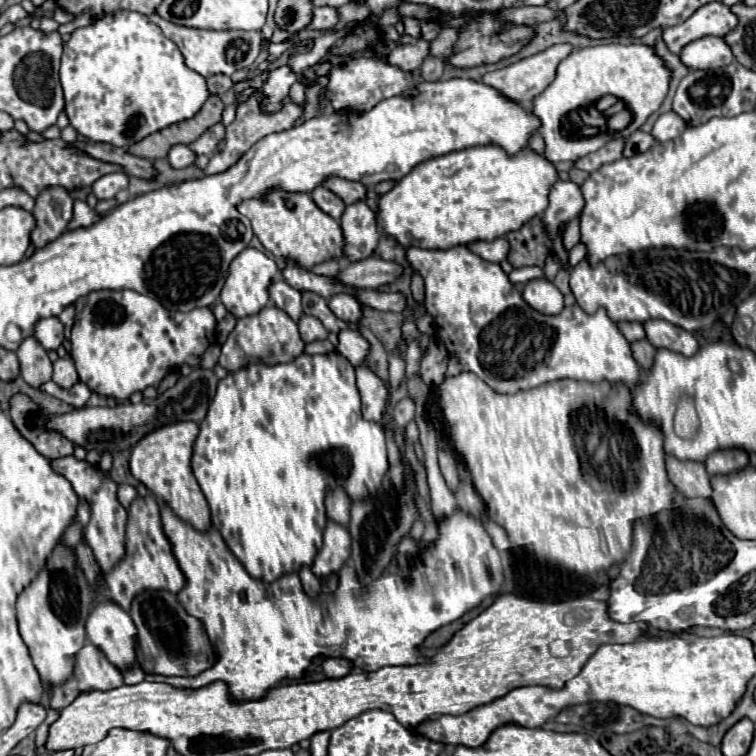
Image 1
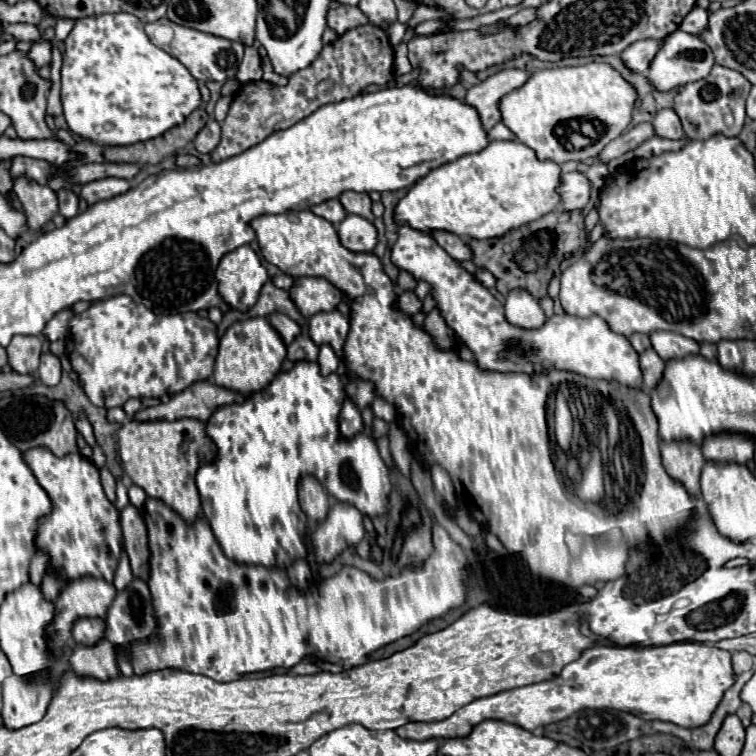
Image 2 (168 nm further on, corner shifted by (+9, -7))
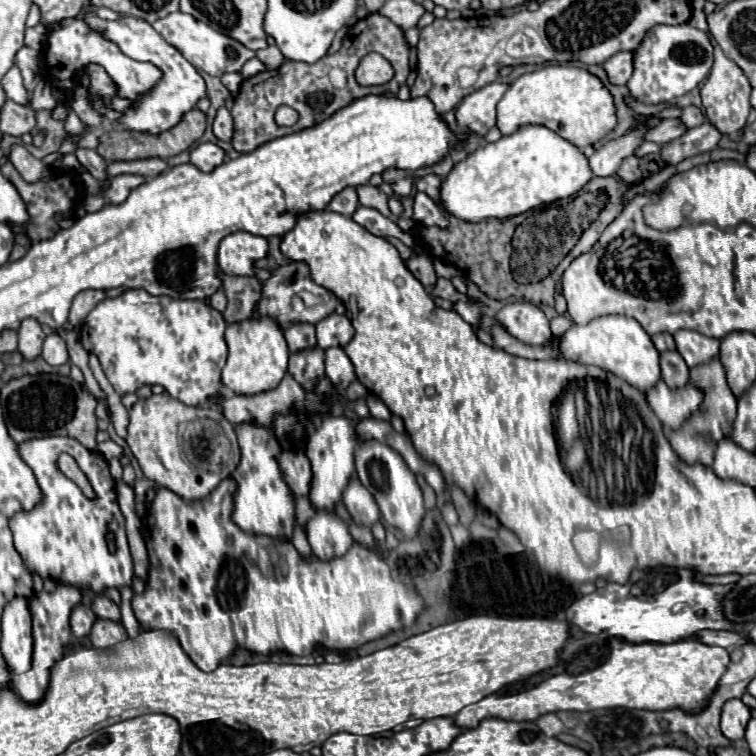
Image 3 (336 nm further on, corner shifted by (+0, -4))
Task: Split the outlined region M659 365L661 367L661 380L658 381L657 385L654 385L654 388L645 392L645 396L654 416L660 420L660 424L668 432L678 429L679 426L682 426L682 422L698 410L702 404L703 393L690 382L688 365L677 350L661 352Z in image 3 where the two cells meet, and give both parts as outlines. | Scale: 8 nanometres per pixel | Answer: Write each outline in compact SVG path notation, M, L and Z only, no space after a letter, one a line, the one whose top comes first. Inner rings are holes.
M677 350L661 352L659 365L661 380L665 381L669 389L681 389L691 381L688 365Z
M659 380L657 385L654 385L654 388L645 392L645 396L651 411L654 412L654 416L660 420L660 424L667 432L682 426L682 422L686 421L692 413L698 410L703 399L703 393L691 382L681 389L672 390L668 388L668 385L663 380Z

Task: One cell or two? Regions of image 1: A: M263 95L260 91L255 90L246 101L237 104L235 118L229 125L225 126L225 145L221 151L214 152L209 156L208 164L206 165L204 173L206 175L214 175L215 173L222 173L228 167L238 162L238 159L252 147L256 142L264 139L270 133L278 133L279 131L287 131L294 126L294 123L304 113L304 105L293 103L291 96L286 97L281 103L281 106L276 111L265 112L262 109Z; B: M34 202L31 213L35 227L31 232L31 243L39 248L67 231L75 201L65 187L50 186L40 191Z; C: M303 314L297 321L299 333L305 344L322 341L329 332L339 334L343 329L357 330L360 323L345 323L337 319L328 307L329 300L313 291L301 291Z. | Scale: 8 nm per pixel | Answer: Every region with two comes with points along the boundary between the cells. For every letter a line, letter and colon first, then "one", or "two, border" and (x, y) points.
A: one
B: one
C: two, border (303, 314), (315, 316), (328, 332)

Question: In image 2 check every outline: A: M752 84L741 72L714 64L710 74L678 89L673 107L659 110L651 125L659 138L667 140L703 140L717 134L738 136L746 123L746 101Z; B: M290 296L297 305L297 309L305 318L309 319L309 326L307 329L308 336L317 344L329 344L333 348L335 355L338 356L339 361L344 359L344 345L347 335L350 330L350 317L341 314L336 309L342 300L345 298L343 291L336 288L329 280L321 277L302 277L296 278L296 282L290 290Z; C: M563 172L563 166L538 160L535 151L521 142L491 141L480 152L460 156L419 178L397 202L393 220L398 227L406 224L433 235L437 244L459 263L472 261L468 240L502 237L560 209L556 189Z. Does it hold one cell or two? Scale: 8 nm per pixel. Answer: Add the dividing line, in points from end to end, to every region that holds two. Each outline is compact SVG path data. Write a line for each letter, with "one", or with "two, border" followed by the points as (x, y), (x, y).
A: two, border (672, 108), (679, 118), (686, 138)
B: two, border (335, 309), (319, 311), (308, 318)
C: two, border (432, 234), (435, 230), (444, 230), (455, 233), (467, 240)

